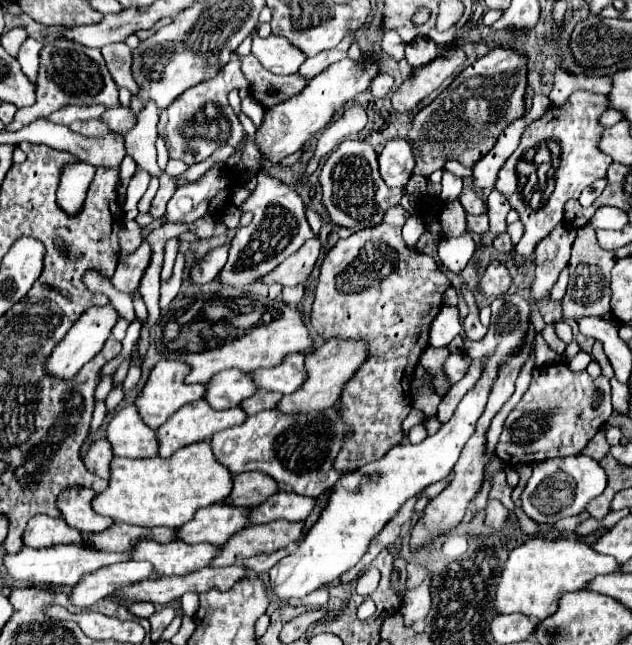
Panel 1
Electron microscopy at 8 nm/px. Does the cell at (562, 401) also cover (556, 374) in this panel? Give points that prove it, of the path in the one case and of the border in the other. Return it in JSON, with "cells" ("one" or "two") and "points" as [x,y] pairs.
{"cells":"one","points":[[549,391]]}

